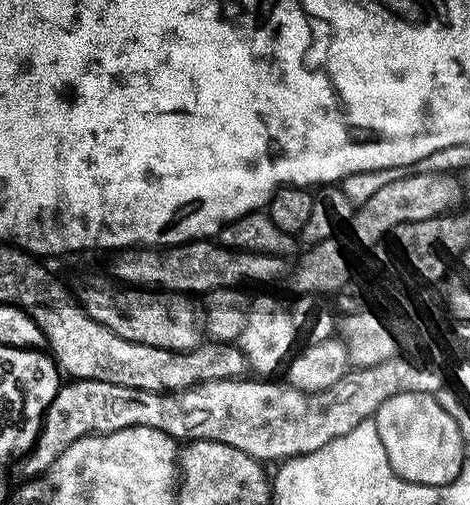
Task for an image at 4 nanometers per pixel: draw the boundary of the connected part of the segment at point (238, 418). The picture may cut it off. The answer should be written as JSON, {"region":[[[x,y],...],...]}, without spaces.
{"region":[[[399,354],[393,356],[392,358],[388,358],[388,362],[379,362],[376,366],[368,366],[367,368],[356,368],[353,370],[347,370],[344,374],[344,378],[340,378],[340,382],[332,382],[332,386],[328,386],[328,390],[320,390],[319,392],[301,392],[299,388],[293,388],[291,384],[285,382],[279,382],[279,384],[273,384],[275,381],[270,378],[231,378],[228,380],[213,380],[212,382],[204,382],[203,384],[194,384],[190,388],[185,388],[182,392],[153,392],[152,390],[136,390],[132,386],[120,386],[119,384],[113,384],[112,382],[100,382],[99,380],[75,380],[71,379],[69,382],[63,383],[62,387],[58,389],[58,393],[56,394],[56,398],[52,402],[52,406],[46,412],[46,418],[42,421],[42,432],[38,435],[37,442],[34,443],[33,448],[30,449],[29,452],[26,453],[24,459],[21,461],[22,464],[22,476],[26,478],[38,478],[43,474],[49,473],[50,467],[54,465],[56,462],[56,458],[60,458],[60,454],[64,454],[64,450],[68,450],[68,446],[72,446],[72,442],[76,442],[82,436],[93,436],[95,434],[101,434],[103,432],[115,432],[116,430],[124,430],[125,428],[135,428],[135,426],[148,426],[152,430],[160,430],[164,434],[168,434],[172,437],[172,439],[179,442],[189,442],[192,440],[211,440],[212,442],[224,442],[228,446],[236,446],[236,450],[244,450],[244,454],[248,454],[254,460],[259,462],[267,462],[266,460],[274,460],[273,462],[285,462],[290,459],[292,456],[303,456],[304,454],[308,454],[312,450],[320,450],[320,446],[328,446],[328,442],[332,442],[336,438],[340,438],[340,434],[348,434],[348,430],[353,430],[355,426],[360,426],[360,422],[364,422],[365,420],[372,420],[376,413],[380,410],[380,406],[384,406],[384,402],[388,402],[388,398],[396,398],[396,394],[424,394],[425,392],[429,392],[431,394],[436,394],[441,390],[441,388],[446,387],[448,383],[448,368],[446,372],[446,368],[441,364],[438,360],[433,360],[430,356],[412,356],[416,354]]]}

